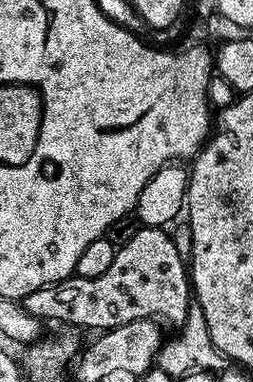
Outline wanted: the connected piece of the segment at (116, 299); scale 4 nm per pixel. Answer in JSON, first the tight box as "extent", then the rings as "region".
{"extent":[22,226,190,332],"region":[[[141,226],[138,232],[134,232],[134,237],[131,238],[126,245],[117,249],[114,260],[110,263],[110,268],[106,272],[102,272],[102,276],[94,276],[93,278],[77,278],[73,276],[66,280],[62,280],[61,282],[46,284],[42,288],[38,288],[38,292],[30,292],[30,296],[26,296],[22,300],[22,305],[26,312],[30,312],[30,316],[39,318],[41,323],[48,324],[48,322],[60,322],[56,324],[63,324],[68,328],[79,328],[81,331],[92,330],[91,332],[103,332],[106,330],[113,330],[115,326],[130,324],[130,320],[142,320],[143,318],[159,320],[164,324],[169,322],[169,324],[172,325],[172,328],[179,328],[186,320],[190,305],[190,270],[186,265],[185,258],[178,252],[178,248],[174,248],[174,240],[167,229],[159,226]]]}

